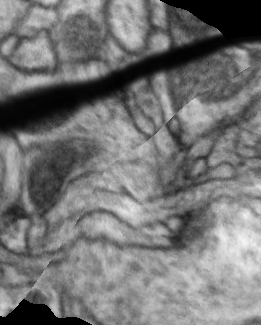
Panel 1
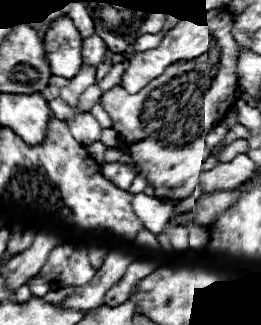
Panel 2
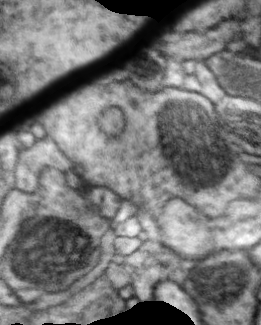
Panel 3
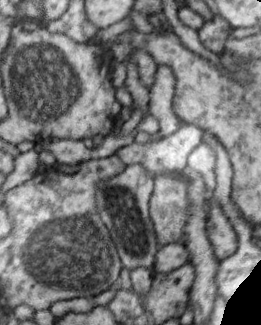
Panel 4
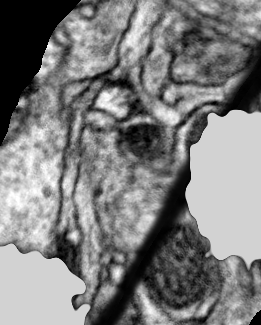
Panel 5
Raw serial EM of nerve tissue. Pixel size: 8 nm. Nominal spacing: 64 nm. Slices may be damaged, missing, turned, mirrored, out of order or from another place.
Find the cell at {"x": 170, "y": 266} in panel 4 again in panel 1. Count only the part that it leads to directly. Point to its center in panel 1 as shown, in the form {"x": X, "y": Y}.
{"x": 38, "y": 230}

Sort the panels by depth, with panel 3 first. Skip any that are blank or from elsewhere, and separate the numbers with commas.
3, 5, 1, 2, 4

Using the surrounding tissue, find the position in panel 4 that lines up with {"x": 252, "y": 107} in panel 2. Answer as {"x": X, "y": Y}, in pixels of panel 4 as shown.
{"x": 113, "y": 35}

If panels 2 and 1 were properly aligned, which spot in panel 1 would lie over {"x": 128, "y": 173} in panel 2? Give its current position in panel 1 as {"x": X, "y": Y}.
{"x": 144, "y": 114}

